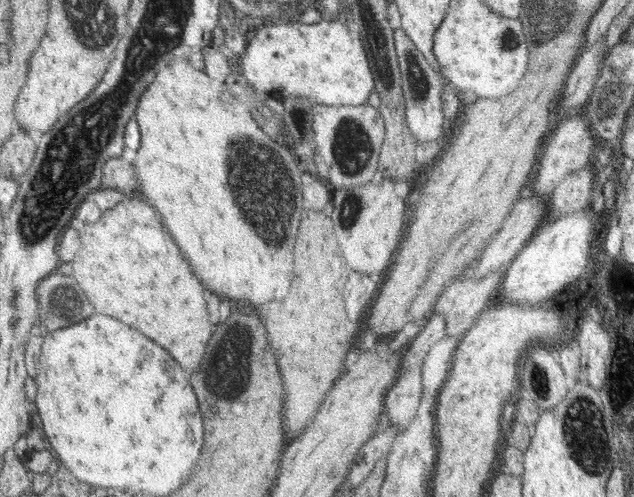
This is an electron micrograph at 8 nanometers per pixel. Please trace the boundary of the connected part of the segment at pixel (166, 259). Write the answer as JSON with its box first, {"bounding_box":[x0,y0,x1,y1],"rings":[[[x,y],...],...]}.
{"bounding_box":[71,195,213,373],"rings":[[[125,195],[126,198],[114,208],[105,211],[95,223],[77,225],[81,247],[71,261],[72,275],[93,303],[93,307],[111,317],[121,317],[123,323],[139,329],[143,335],[167,349],[173,359],[187,371],[195,373],[201,367],[207,343],[213,333],[211,321],[207,319],[205,291],[189,264],[181,257],[177,244],[162,224],[159,213],[149,205],[143,196]]]}

